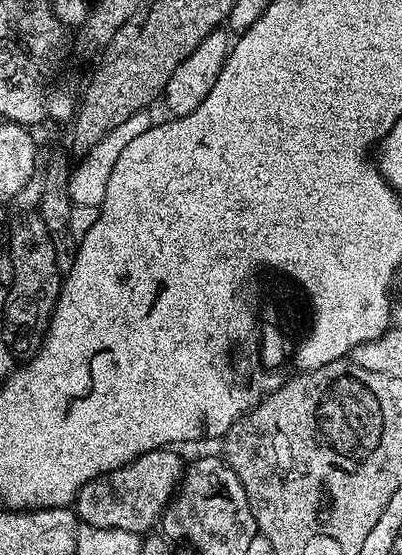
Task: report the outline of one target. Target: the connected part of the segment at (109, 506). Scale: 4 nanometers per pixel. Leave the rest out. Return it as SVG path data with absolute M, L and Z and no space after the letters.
M174 448L153 450L141 454L136 460L116 468L111 474L93 478L90 483L78 493L76 513L87 526L96 528L120 528L130 530L133 534L141 535L159 525L162 513L170 505L186 472L187 463L182 462Z

